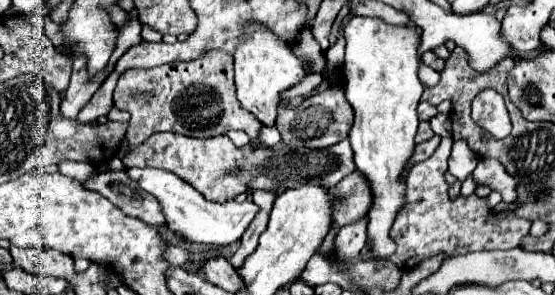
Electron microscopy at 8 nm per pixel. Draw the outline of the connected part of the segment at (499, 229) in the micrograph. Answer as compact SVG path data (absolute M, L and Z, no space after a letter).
M444 138L436 148L436 152L428 160L418 162L408 174L406 202L398 212L390 234L392 240L396 242L396 250L390 256L390 260L400 270L410 270L422 260L432 258L436 254L460 256L476 250L518 248L522 238L530 232L530 220L520 216L496 218L496 210L476 194L458 196L456 200L450 200L448 184L444 180L450 148L452 148L452 138Z

